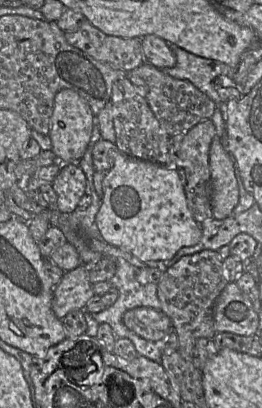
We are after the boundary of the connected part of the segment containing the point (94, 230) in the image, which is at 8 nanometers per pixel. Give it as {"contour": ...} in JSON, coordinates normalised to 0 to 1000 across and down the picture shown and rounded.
{"contour":[[[363,350],[336,353],[332,368],[298,407],[317,417],[332,436],[328,475],[347,480],[351,498],[328,512],[290,512],[275,522],[233,522],[202,515],[187,522],[195,554],[221,556],[244,571],[256,591],[271,596],[305,625],[313,647],[363,650],[397,627],[351,615],[336,600],[336,586],[397,588],[366,549],[366,527],[385,507],[385,485],[359,463],[359,424],[351,373]]]}

